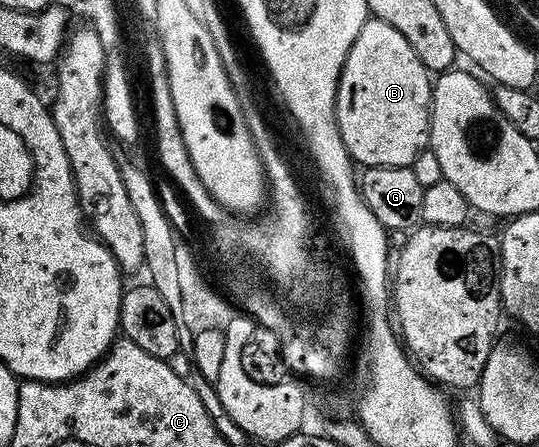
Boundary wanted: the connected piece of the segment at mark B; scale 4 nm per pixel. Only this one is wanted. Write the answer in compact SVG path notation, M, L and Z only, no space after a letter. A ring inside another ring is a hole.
M374 17L368 18L345 57L335 98L337 125L352 160L363 167L410 167L429 143L432 86L432 76L417 53L409 49L409 41L405 41L393 25L385 25L385 21Z

